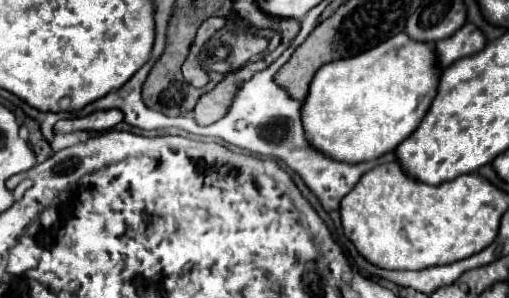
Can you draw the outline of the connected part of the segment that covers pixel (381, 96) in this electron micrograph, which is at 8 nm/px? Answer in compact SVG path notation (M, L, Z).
M398 33L366 55L322 65L300 107L304 137L318 153L342 161L364 163L394 151L414 133L436 95L440 71L434 67L434 51L426 43L410 43Z

